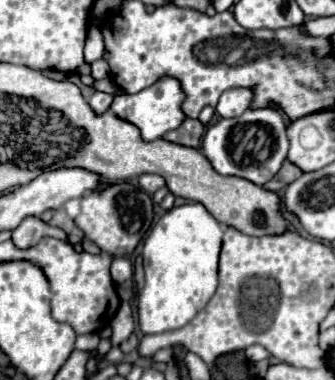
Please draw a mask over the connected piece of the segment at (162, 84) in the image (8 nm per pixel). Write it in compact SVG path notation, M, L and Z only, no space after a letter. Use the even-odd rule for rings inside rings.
M159 80L157 84L153 84L153 88L145 88L137 94L115 96L115 100L111 104L111 112L117 118L135 124L141 132L141 138L145 142L151 142L151 140L161 138L165 132L175 130L175 128L181 126L181 120L185 120L185 114L181 112L181 100L183 98L185 96L183 96L181 86L177 84L177 80Z

